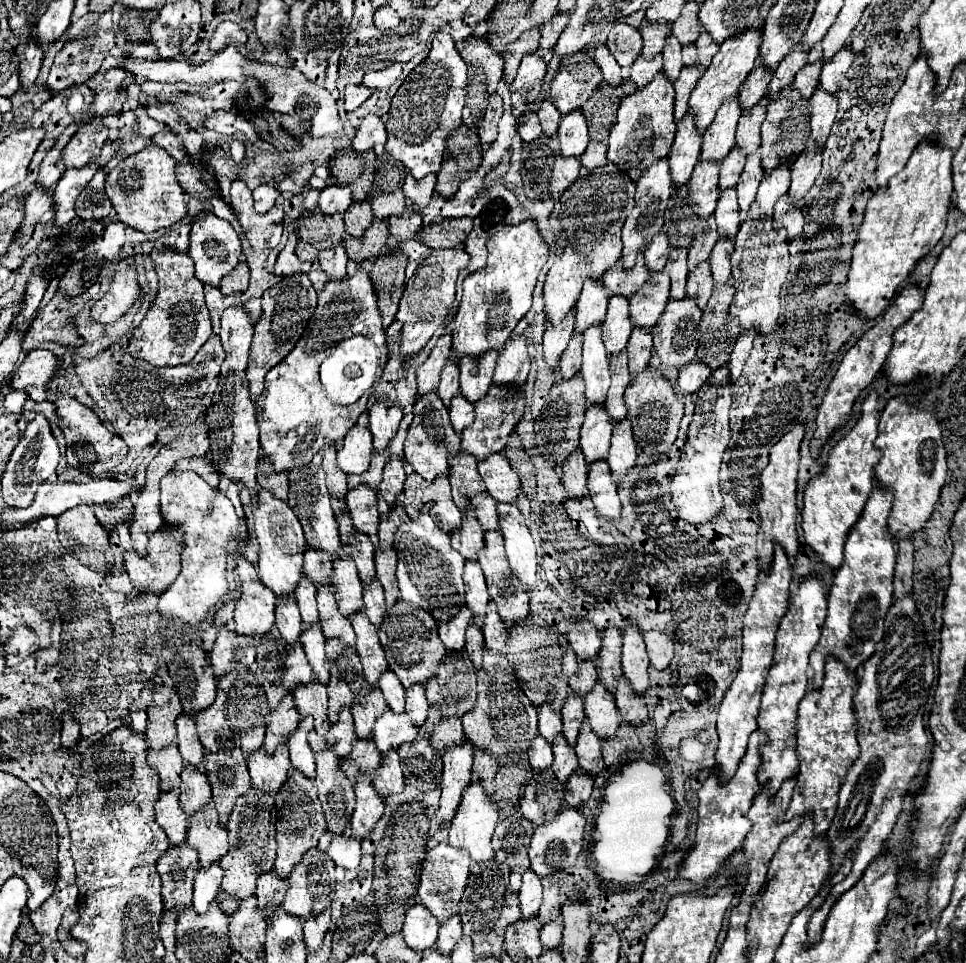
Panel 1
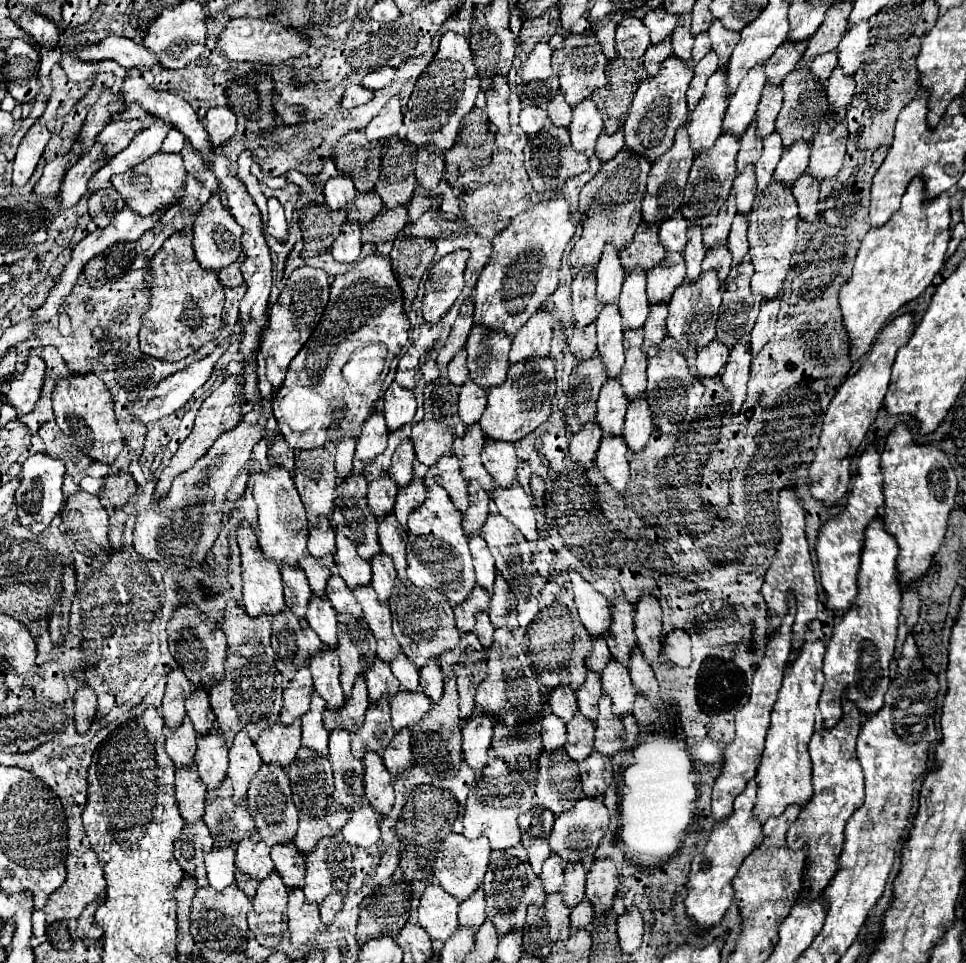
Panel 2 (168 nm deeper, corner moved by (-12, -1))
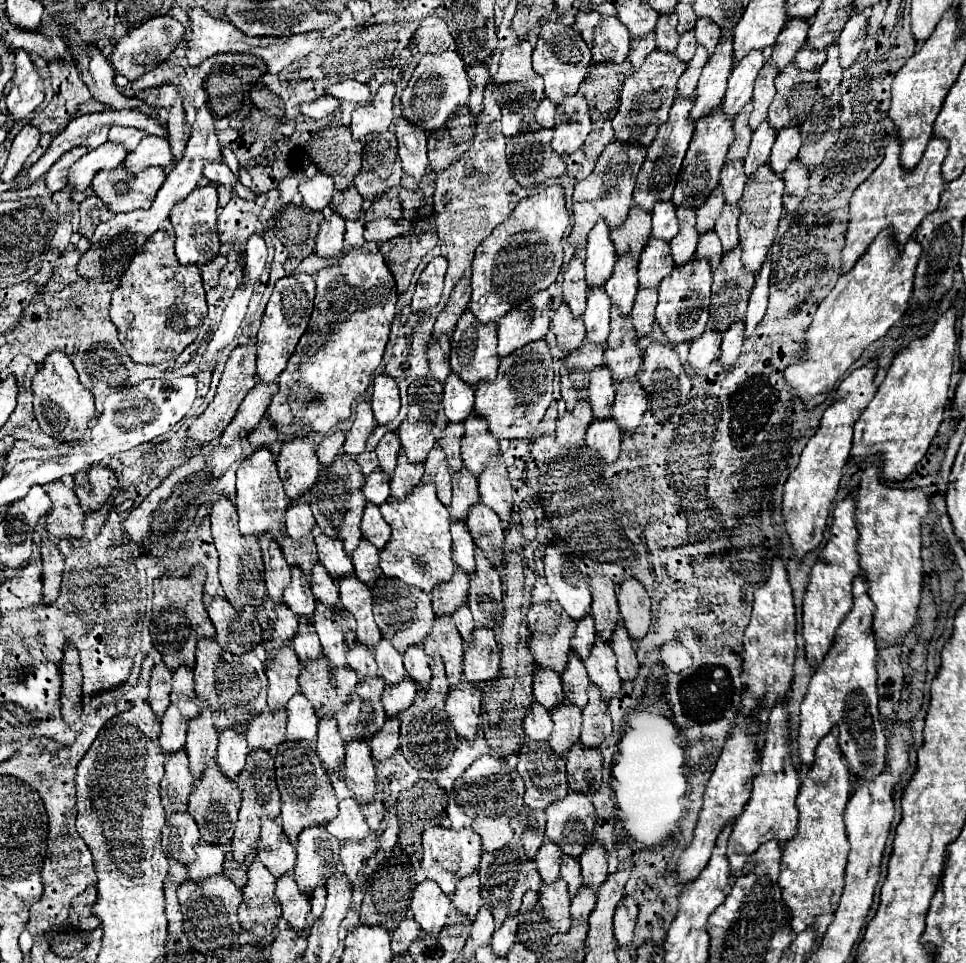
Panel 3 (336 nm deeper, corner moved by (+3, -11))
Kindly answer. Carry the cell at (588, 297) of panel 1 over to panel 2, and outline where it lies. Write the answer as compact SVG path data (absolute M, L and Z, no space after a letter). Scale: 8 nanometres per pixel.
M606 244L602 258L596 266L596 278L598 278L598 302L616 302L620 296L620 286L626 278L626 270L620 262L620 250L614 244Z

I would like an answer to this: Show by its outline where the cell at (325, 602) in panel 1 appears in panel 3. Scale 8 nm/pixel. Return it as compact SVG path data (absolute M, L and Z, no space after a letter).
M315 564L313 572L311 572L311 590L313 590L313 596L321 604L325 604L325 606L337 606L339 604L339 588L321 564Z

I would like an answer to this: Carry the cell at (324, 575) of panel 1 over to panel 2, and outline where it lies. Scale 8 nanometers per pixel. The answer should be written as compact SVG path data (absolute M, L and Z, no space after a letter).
M320 518L320 522L316 526L310 526L310 530L308 530L308 548L310 548L310 554L316 556L316 558L322 558L326 554L336 552L334 528L332 528L330 520Z

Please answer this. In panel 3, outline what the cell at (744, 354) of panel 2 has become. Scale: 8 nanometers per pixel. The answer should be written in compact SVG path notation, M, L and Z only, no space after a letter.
M735 322L723 334L723 342L721 342L719 362L725 368L725 372L733 370L733 366L741 354L741 344L743 344L743 322Z

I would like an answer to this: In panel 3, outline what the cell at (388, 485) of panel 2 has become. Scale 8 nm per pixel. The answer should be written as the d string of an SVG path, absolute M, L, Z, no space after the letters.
M373 472L371 476L367 476L361 492L367 502L381 506L389 498L389 476L383 472Z

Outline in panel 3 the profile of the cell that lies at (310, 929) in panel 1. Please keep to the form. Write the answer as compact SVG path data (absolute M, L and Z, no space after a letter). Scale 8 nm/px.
M317 886L311 894L311 916L313 918L319 918L323 908L325 908L325 886Z

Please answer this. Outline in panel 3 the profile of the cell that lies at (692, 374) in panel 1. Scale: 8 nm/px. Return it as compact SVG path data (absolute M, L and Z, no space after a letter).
M705 330L691 344L689 366L691 368L707 368L719 356L719 346L721 346L721 334L717 330Z

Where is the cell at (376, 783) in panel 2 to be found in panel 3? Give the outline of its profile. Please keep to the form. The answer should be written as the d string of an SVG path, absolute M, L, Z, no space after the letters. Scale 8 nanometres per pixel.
M353 740L345 748L345 784L361 802L373 802L377 794L375 764L371 750L363 740Z

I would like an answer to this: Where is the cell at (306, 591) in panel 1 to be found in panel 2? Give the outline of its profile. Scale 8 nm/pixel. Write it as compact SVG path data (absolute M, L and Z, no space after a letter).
M304 554L302 558L300 558L300 562L298 562L302 568L304 568L304 572L306 572L306 576L308 576L308 582L310 582L310 588L312 588L312 592L314 594L324 594L324 590L326 590L326 580L328 580L328 576L332 574L332 564L334 564L334 556L324 556L324 558L314 558L312 554Z

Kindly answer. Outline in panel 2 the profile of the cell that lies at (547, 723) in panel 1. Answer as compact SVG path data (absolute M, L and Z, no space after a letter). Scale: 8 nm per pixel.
M558 684L558 686L550 692L550 696L548 696L548 704L550 704L552 712L554 712L560 720L564 720L564 722L568 722L570 718L574 718L576 712L578 712L576 692L574 692L568 684Z

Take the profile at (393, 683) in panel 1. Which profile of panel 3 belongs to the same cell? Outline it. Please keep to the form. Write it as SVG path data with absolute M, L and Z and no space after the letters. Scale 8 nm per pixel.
M381 642L375 648L375 660L379 666L379 674L389 682L389 684L397 684L397 680L405 678L405 666L403 666L403 658L401 654L389 644L389 642Z

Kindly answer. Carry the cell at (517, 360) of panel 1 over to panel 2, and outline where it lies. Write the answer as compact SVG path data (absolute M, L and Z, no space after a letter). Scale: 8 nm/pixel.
M542 304L538 312L512 336L510 364L516 364L524 358L550 354L550 338L554 330L554 320L544 306L546 304Z

